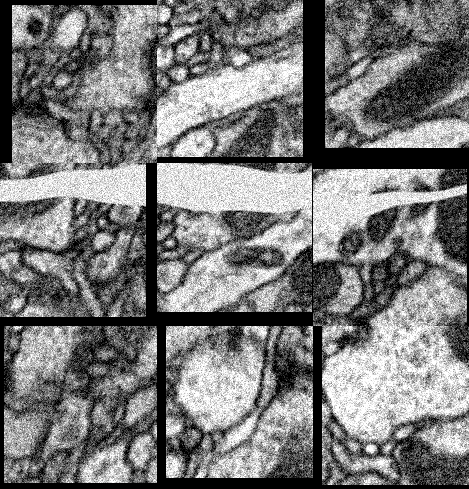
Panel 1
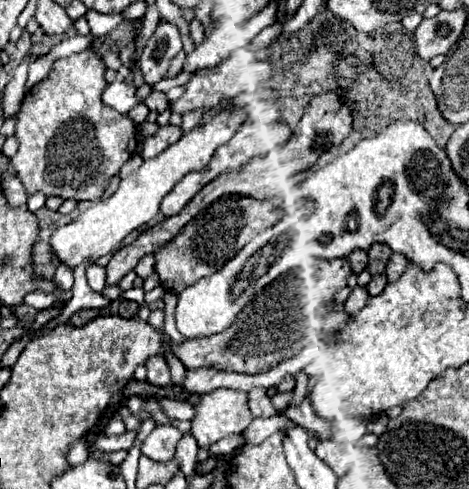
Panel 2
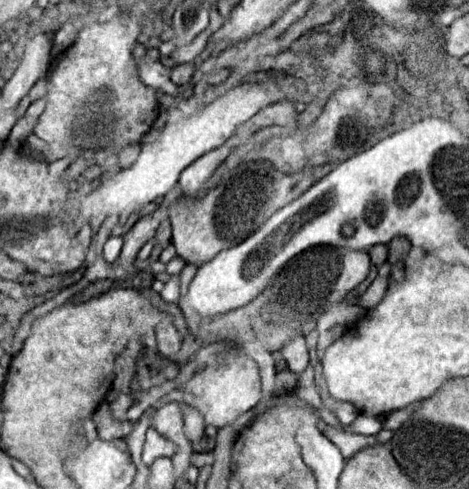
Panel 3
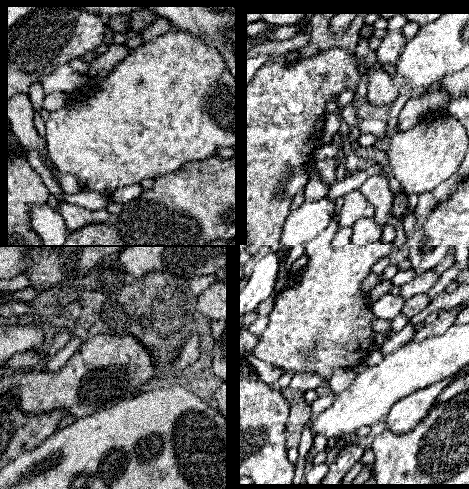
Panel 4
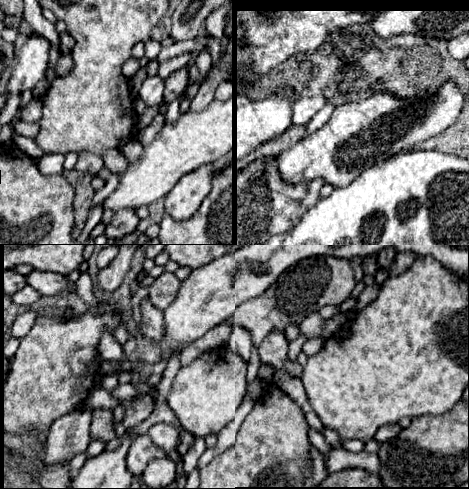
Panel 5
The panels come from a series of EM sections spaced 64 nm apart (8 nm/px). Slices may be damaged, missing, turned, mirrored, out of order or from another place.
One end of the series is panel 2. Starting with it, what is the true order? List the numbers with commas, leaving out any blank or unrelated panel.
2, 3, 4, 5, 1

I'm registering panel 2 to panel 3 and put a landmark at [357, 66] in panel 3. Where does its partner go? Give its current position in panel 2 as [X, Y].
[328, 71]

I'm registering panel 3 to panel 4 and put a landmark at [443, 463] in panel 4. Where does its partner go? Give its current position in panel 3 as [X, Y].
[243, 222]

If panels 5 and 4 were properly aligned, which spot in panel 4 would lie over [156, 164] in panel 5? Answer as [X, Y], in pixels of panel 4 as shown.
[381, 382]

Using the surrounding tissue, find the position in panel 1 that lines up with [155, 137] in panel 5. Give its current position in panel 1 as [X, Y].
[162, 94]

